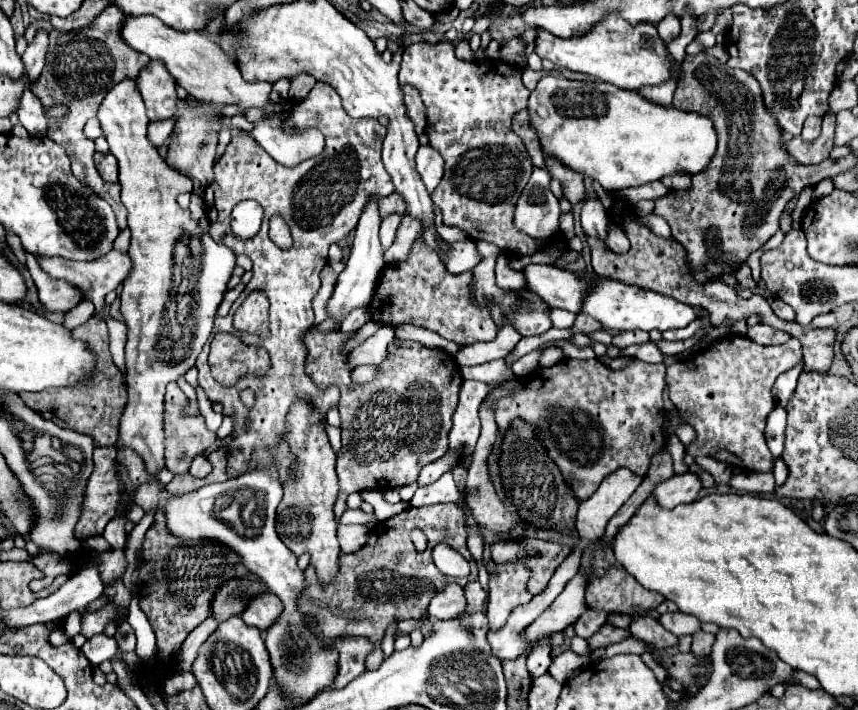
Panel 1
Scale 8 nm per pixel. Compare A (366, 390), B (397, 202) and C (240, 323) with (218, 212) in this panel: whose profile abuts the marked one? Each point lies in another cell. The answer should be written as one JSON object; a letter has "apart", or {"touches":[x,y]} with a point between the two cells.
{"A":{"touches":[311,377]},"B":{"touches":[386,196]},"C":{"touches":[267,313]}}

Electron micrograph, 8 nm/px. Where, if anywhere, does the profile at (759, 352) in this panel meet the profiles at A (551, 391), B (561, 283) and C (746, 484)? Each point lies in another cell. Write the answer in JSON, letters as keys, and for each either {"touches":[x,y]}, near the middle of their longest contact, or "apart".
{"A":{"touches":[665,375]},"B":"apart","C":{"touches":[756,471]}}

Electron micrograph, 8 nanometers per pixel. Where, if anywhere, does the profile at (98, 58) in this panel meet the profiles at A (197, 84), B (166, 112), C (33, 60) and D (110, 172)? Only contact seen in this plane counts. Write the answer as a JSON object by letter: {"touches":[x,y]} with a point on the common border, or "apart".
{"A":{"touches":[129,44]},"B":{"touches":[141,69]},"C":{"touches":[44,60]},"D":{"touches":[99,173]}}

